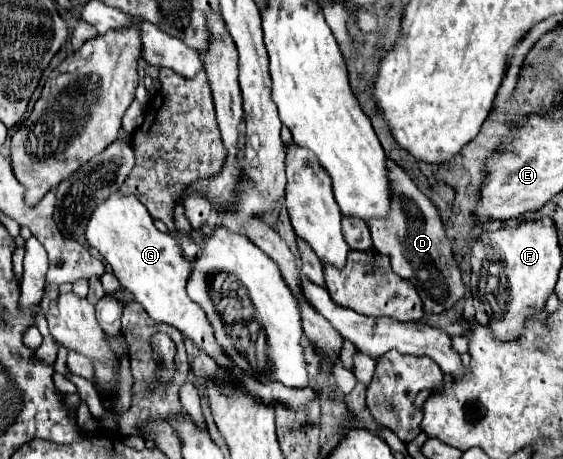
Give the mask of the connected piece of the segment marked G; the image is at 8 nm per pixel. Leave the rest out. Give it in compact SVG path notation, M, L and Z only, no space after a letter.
M113 192L105 204L93 210L85 230L85 238L87 244L93 246L111 266L111 270L117 272L119 282L133 294L135 302L139 302L155 322L177 328L183 338L189 338L193 342L195 348L209 354L221 370L231 370L233 362L215 340L205 312L185 292L193 262L183 256L181 246L175 238L171 238L171 234L163 234L155 228L147 208L135 196Z

